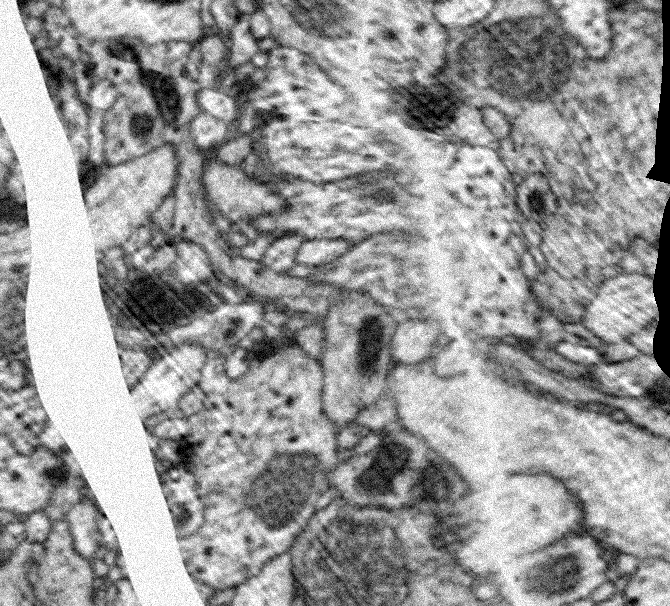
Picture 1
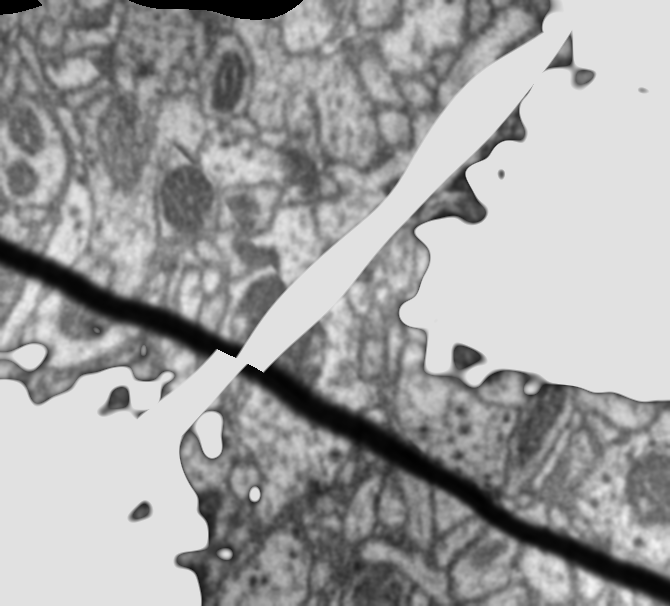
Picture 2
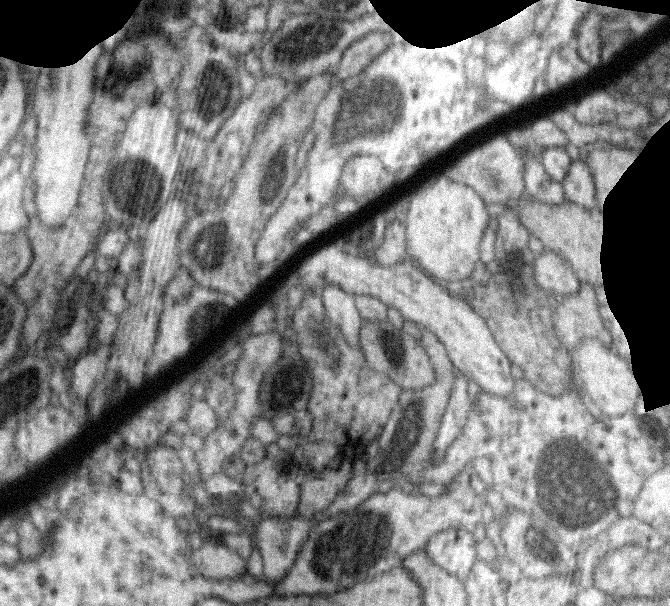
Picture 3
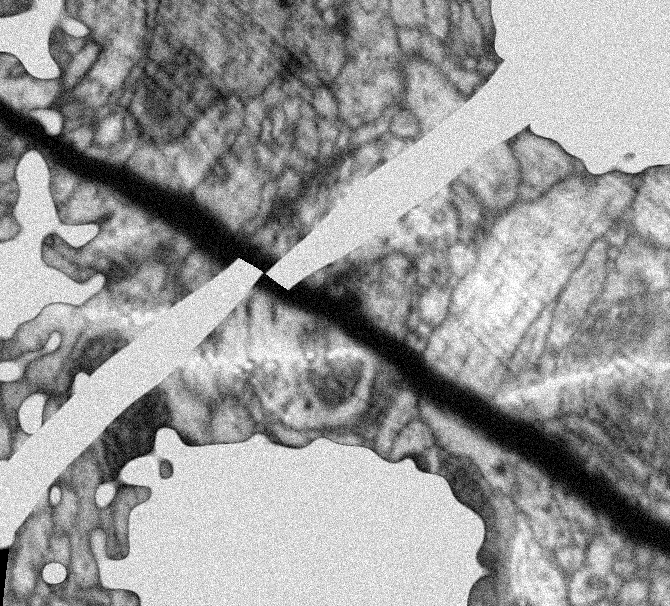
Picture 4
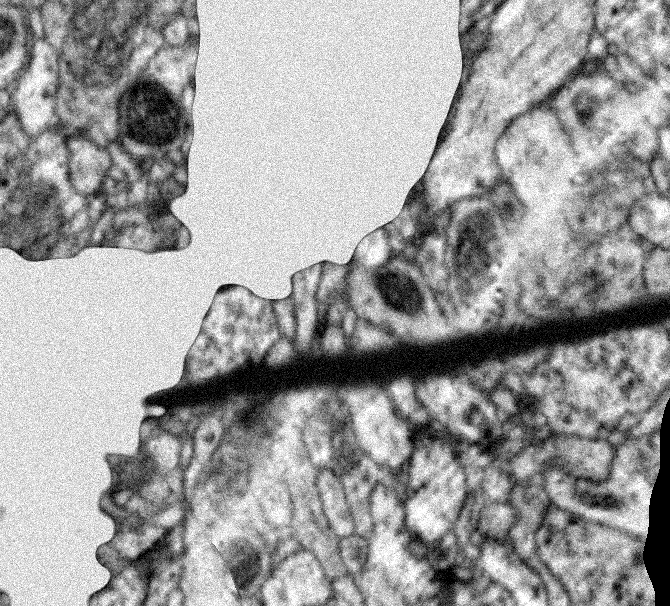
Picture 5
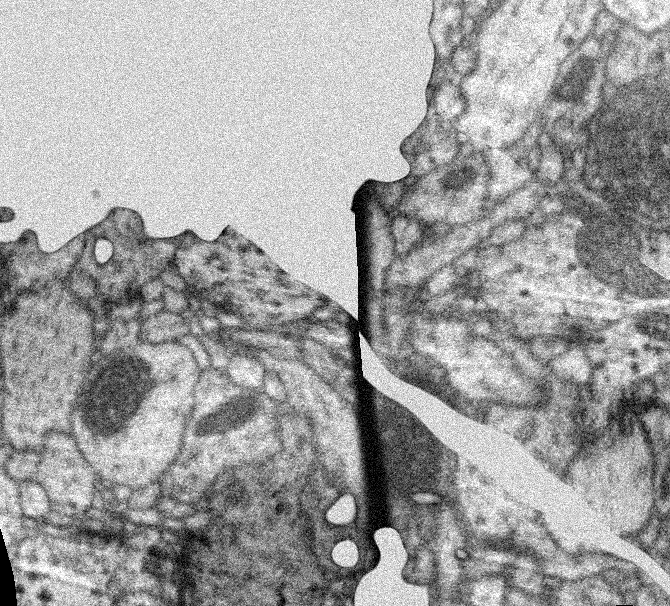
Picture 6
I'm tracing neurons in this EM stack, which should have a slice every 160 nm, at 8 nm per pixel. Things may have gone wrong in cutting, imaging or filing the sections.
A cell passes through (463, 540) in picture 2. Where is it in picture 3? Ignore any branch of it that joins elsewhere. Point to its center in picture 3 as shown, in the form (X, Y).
(362, 486)

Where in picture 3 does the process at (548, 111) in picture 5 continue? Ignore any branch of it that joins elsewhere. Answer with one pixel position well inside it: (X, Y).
(443, 227)

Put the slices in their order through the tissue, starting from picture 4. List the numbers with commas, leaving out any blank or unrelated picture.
4, 6, 1, 5, 2, 3

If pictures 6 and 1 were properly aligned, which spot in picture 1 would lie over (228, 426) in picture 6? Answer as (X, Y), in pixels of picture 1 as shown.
(153, 82)

